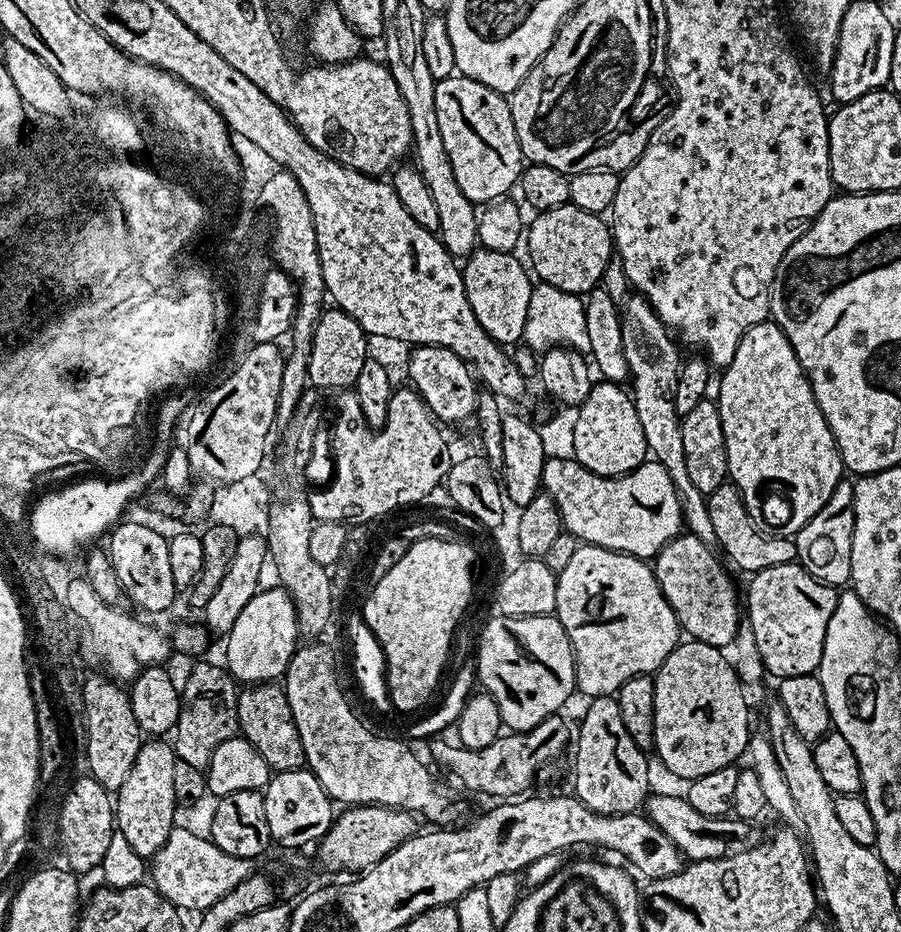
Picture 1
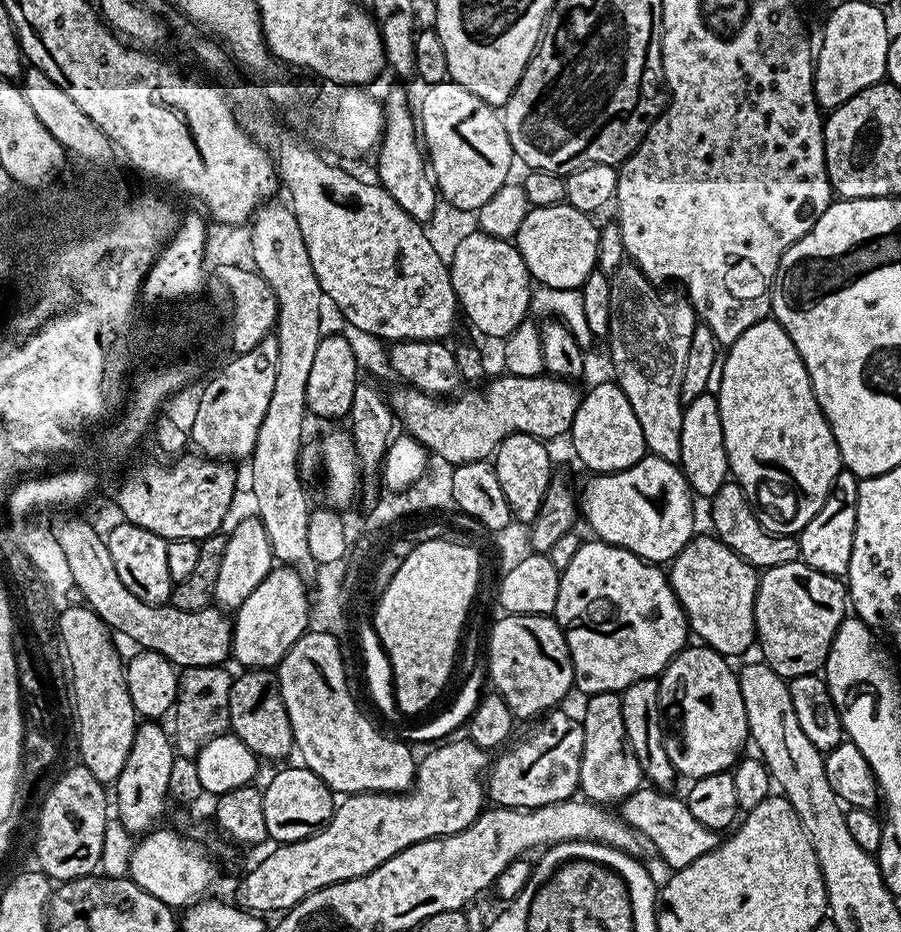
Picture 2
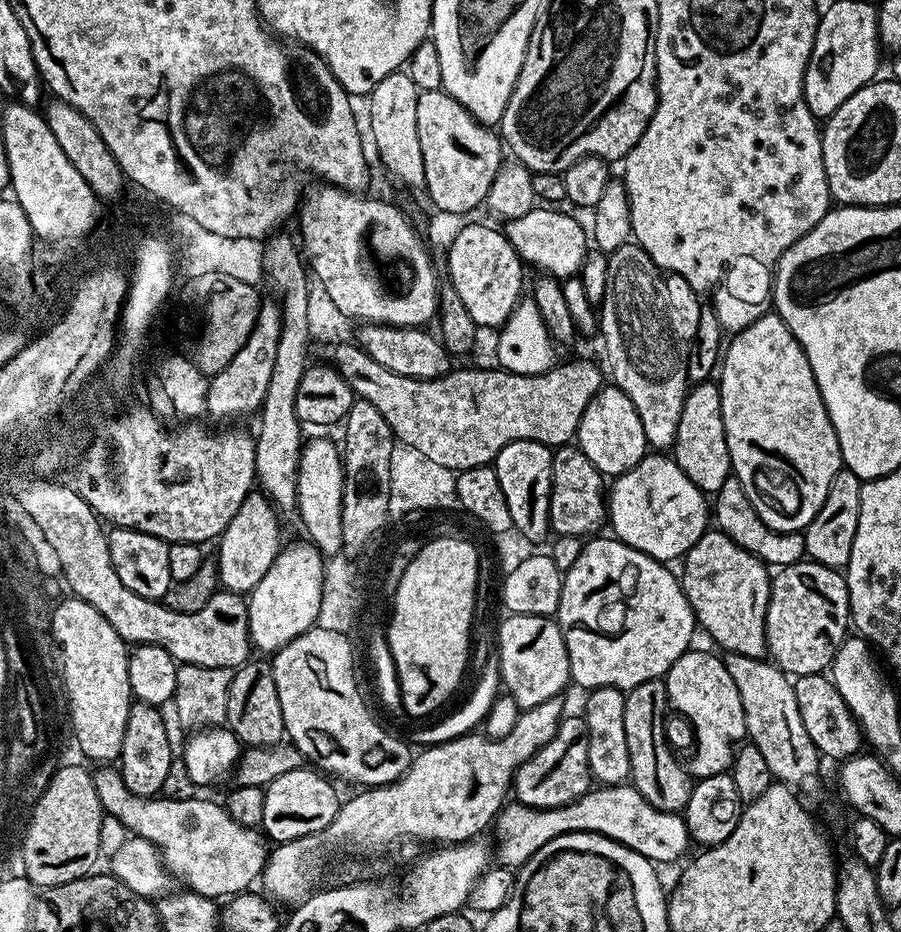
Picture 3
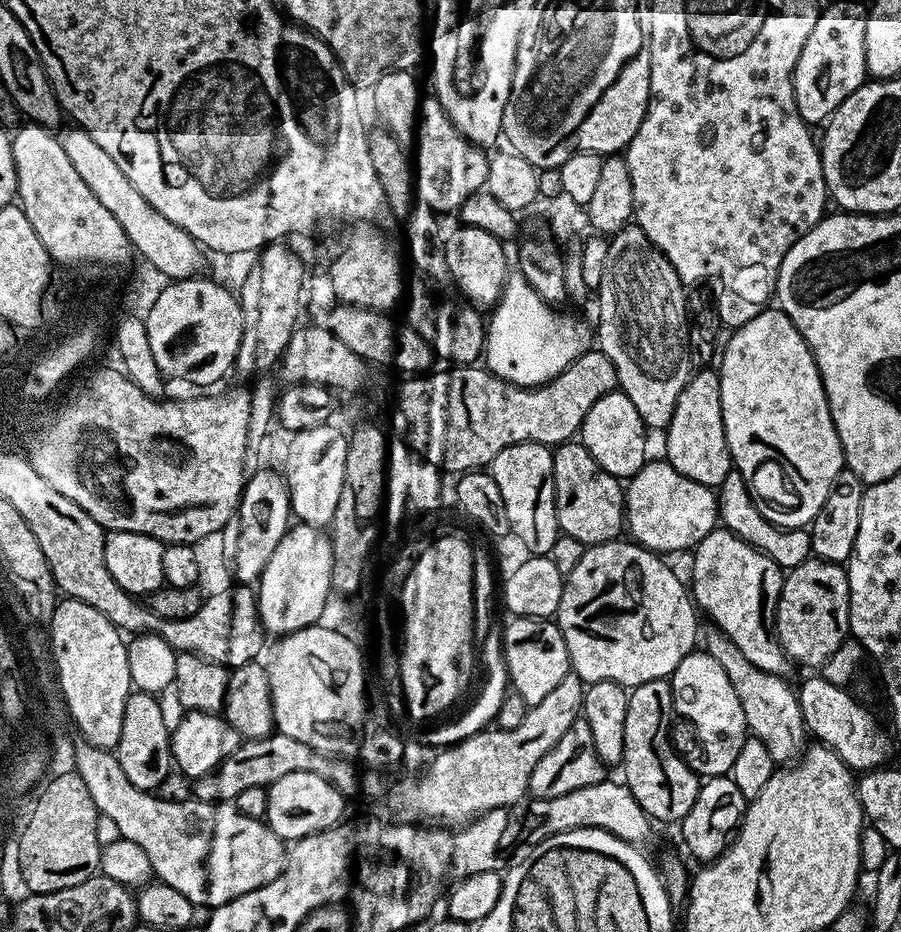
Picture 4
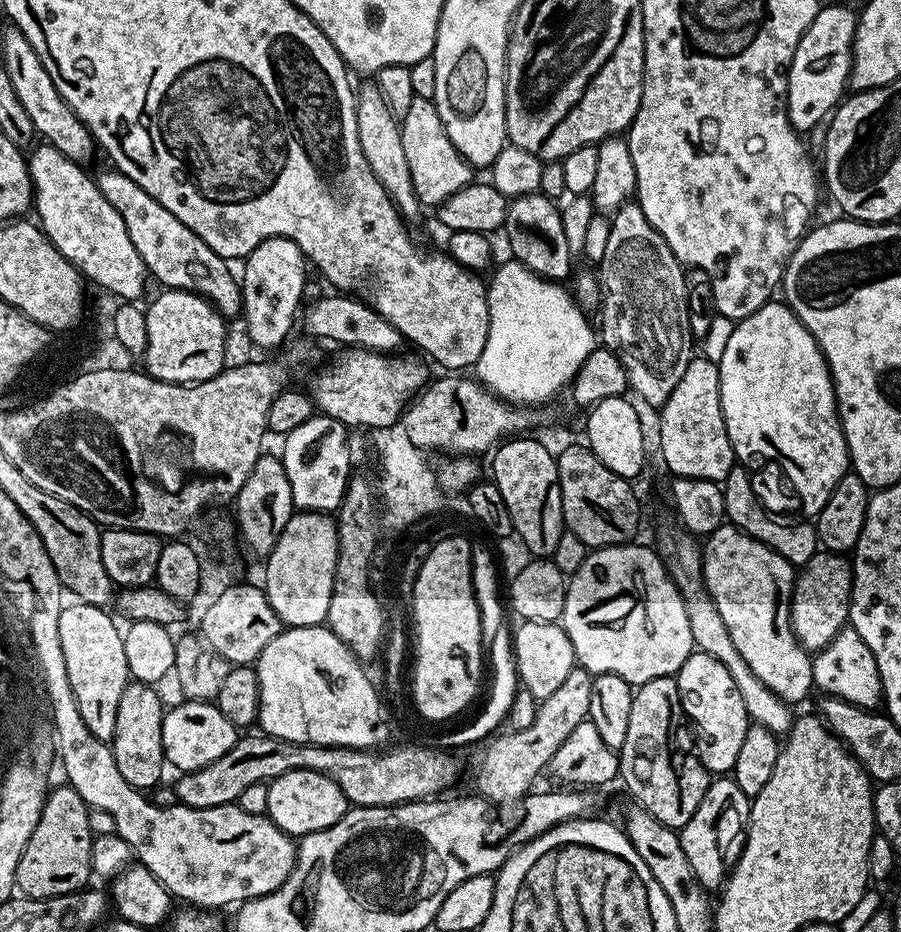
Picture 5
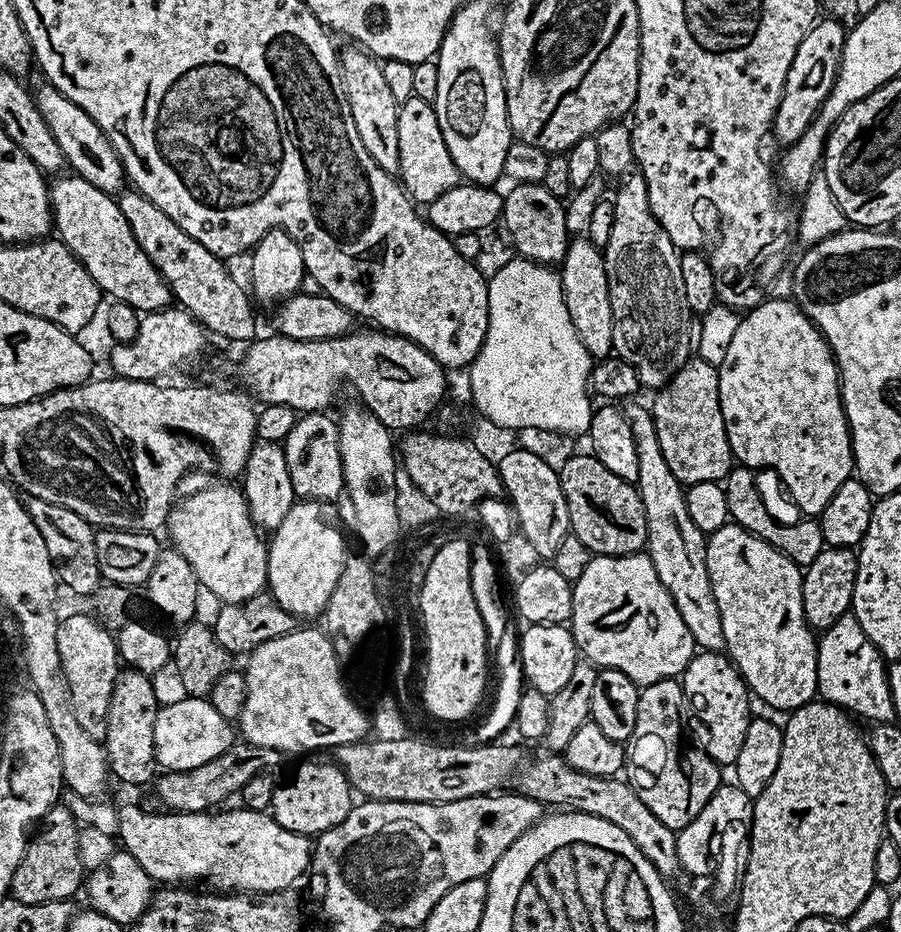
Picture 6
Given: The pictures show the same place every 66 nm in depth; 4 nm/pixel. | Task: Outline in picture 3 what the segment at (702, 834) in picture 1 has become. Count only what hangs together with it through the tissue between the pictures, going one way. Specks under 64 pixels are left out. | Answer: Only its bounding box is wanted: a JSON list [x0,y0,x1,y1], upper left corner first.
[495,782,690,870]

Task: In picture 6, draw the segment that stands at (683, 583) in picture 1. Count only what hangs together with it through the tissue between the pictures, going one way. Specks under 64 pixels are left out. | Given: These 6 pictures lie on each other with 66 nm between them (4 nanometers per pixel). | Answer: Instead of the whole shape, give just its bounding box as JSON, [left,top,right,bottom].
[706,522,818,714]

